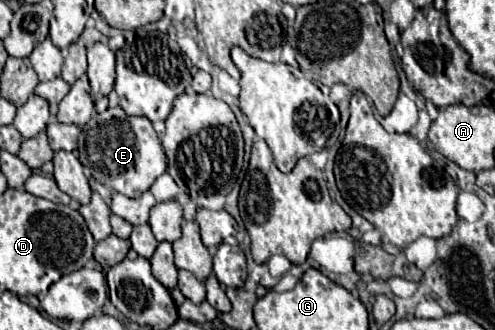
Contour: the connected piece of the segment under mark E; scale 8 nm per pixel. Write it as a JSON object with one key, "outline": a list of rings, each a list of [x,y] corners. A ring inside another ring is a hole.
{"outline":[[[120,106],[106,108],[84,124],[78,138],[78,152],[80,162],[98,182],[128,198],[140,198],[166,172],[166,154],[152,122],[148,118],[130,118]]]}

